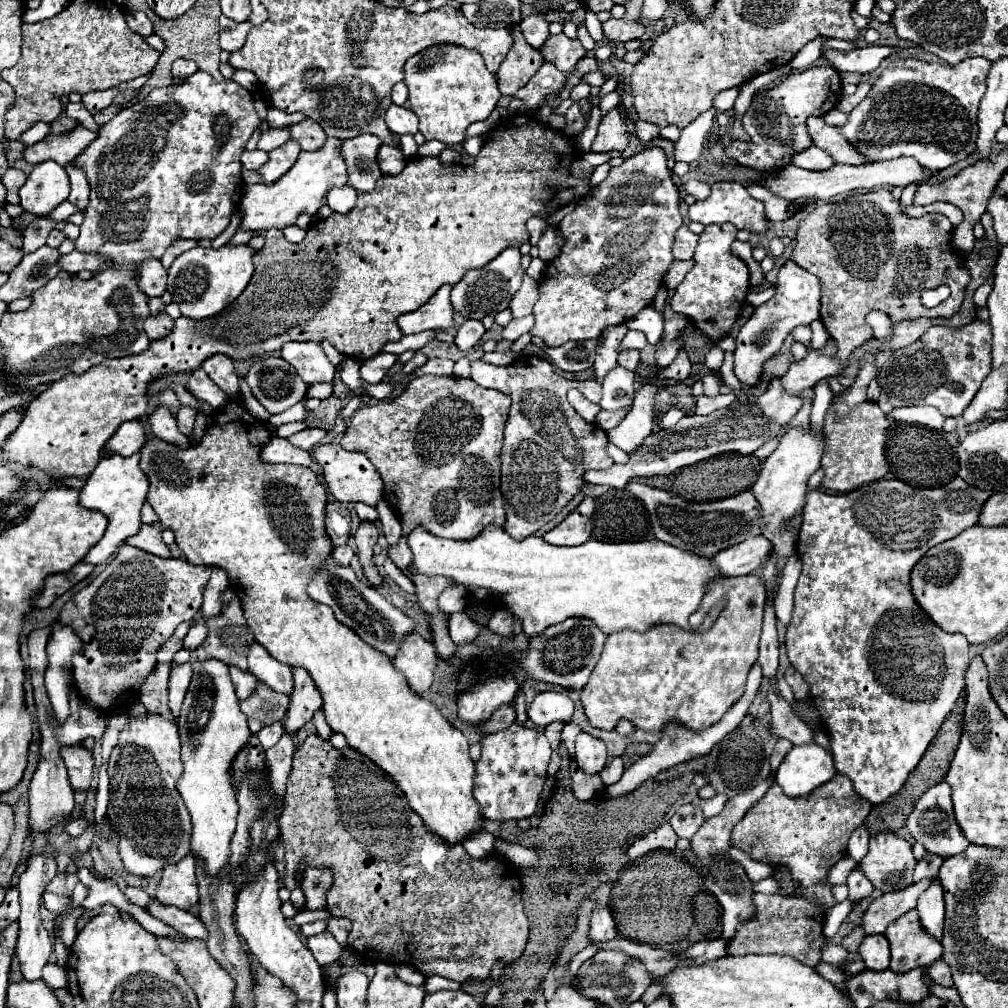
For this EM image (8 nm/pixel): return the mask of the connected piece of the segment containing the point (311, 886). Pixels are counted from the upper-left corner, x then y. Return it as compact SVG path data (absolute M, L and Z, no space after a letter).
M324 866L309 867L303 875L301 889L305 893L307 909L325 909L325 895L333 884L333 872Z

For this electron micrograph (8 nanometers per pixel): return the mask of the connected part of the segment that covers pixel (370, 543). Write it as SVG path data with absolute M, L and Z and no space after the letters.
M361 523L355 533L355 545L357 545L359 563L371 587L379 587L383 583L383 577L379 575L375 567L375 559L373 559L375 543L377 543L377 527L373 523Z

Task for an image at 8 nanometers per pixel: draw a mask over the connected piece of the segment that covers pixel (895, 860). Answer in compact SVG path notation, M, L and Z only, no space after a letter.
M887 831L869 839L869 853L859 861L859 869L873 887L887 893L913 883L915 863L911 845L903 837Z

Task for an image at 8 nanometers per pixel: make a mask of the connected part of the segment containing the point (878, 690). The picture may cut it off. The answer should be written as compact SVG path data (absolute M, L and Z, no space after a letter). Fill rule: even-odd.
M955 477L951 483L947 483L947 487L935 487L935 489L919 489L919 487L911 487L903 481L889 481L889 479L881 479L869 485L863 485L851 493L823 493L819 489L807 491L807 505L805 505L805 515L803 515L803 525L799 531L799 539L797 539L797 555L803 563L803 571L801 577L797 581L795 587L795 597L793 597L793 617L791 623L787 625L787 655L791 661L791 667L795 671L801 673L801 677L809 683L809 691L811 691L811 699L815 703L815 709L821 715L821 721L827 725L827 735L831 741L831 753L835 759L835 769L841 775L847 775L853 781L855 791L871 801L873 805L887 801L893 793L897 793L901 789L901 785L905 783L907 775L917 767L917 763L921 761L923 753L927 751L929 743L933 741L933 735L941 729L945 717L949 715L949 711L955 707L963 687L965 687L965 679L963 673L969 667L969 643L963 635L959 633L945 633L943 629L939 629L915 603L913 595L911 595L911 587L909 587L909 573L911 567L937 543L943 543L955 535L959 535L961 531L965 531L967 527L977 525L979 521L979 511L983 507L983 501L991 497L991 491L983 491L977 487L971 487L967 481Z

